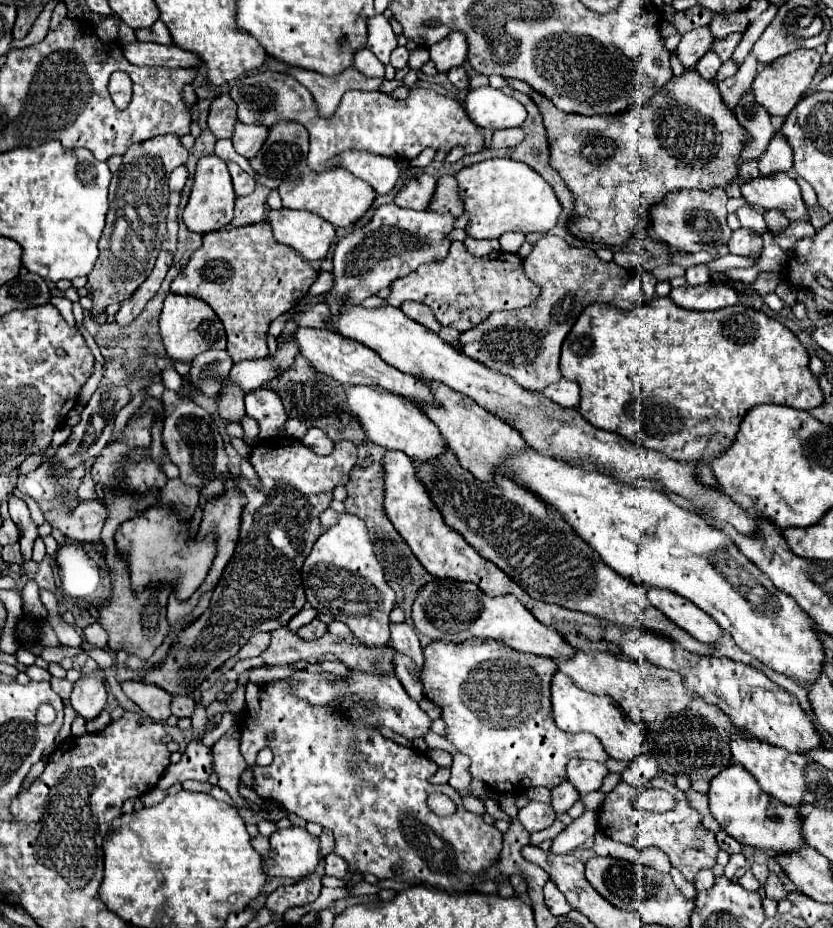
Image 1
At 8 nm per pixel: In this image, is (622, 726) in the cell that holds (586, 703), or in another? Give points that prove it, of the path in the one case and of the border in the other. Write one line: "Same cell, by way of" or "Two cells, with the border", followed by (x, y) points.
Same cell, by way of (600, 717)

